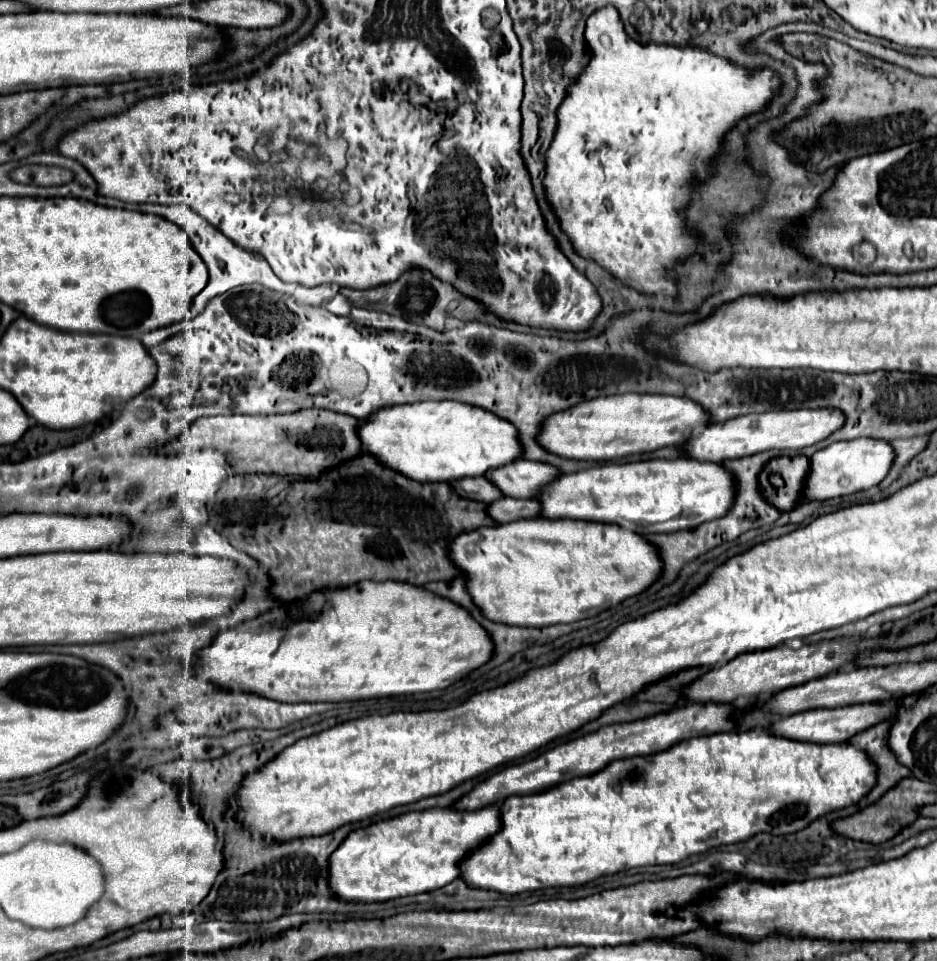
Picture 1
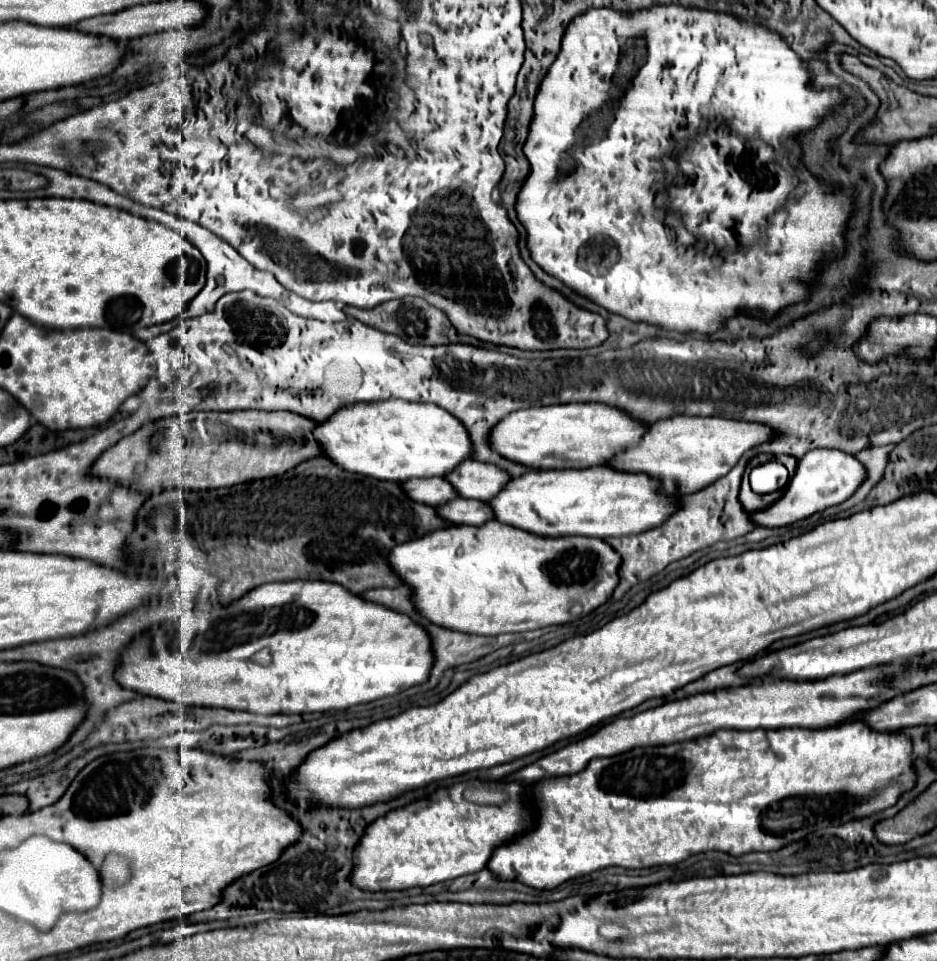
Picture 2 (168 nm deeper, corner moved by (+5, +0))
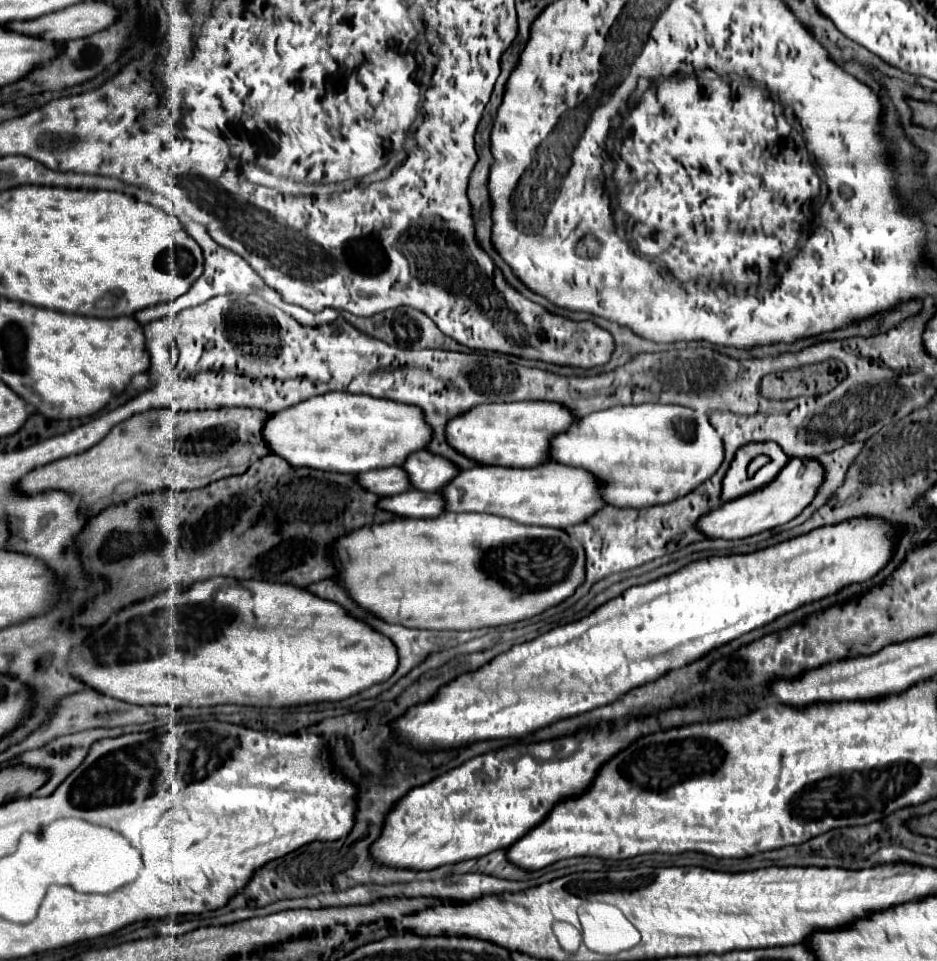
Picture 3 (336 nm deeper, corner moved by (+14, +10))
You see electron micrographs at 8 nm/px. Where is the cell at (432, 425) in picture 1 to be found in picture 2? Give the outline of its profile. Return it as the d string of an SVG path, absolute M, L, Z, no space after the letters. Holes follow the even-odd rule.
M403 399L343 407L315 429L315 437L319 439L319 443L323 443L325 455L345 471L355 471L359 475L371 475L375 479L397 483L419 477L445 477L473 455L471 435L455 415L447 415L447 411L437 407L435 403L411 403Z

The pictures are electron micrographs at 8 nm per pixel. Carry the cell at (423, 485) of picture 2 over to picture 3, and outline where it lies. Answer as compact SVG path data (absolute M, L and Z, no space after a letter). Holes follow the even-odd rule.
M402 467L376 469L376 471L368 471L368 473L360 473L360 475L356 475L356 481L366 491L376 493L380 497L398 495L398 493L404 493L410 489L410 481L408 481Z

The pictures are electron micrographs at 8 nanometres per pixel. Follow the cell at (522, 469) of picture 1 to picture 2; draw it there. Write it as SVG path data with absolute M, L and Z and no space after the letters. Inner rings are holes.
M471 459L471 463L463 463L463 467L459 467L455 475L447 475L447 479L455 483L459 497L491 501L501 489L505 489L505 485L511 481L511 475L495 463Z

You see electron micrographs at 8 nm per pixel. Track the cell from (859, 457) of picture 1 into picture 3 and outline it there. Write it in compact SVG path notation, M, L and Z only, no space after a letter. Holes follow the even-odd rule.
M790 459L774 481L770 481L762 489L756 489L754 493L746 493L734 501L722 503L718 509L712 509L710 513L702 515L696 521L696 529L706 539L728 539L728 541L746 539L756 533L774 529L794 519L812 501L820 481L822 481L822 469L816 459L814 461Z

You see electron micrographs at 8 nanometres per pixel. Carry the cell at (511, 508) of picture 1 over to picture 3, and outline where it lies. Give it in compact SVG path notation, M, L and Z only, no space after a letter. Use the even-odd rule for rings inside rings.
M410 489L406 493L398 493L394 497L382 497L378 501L378 509L384 509L396 517L438 517L444 513L444 501L440 493L422 493Z

